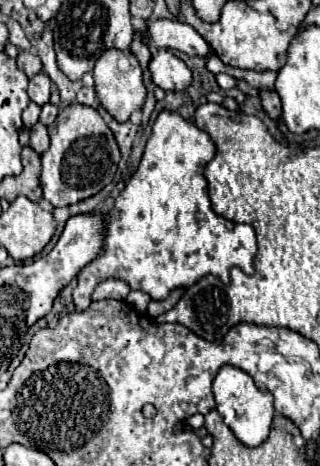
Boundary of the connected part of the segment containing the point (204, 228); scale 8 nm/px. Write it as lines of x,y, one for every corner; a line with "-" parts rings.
161,111
157,115
143,151
143,159
137,171
127,181
125,189
119,193
115,207
109,211
109,225
105,227
107,243
103,245
103,253
77,275
77,287
73,289
73,303
77,311
85,311
91,305
91,295
97,283
105,279
121,279
131,289
145,291
153,301
161,301
167,299
173,289
189,287
205,275
215,275
227,285
231,267
239,267
245,275
255,273
255,229
247,223
233,223
217,215
211,209
209,197
205,197
207,181
203,177
203,171
213,155
215,145
205,131
197,129
193,123
187,123
177,113

